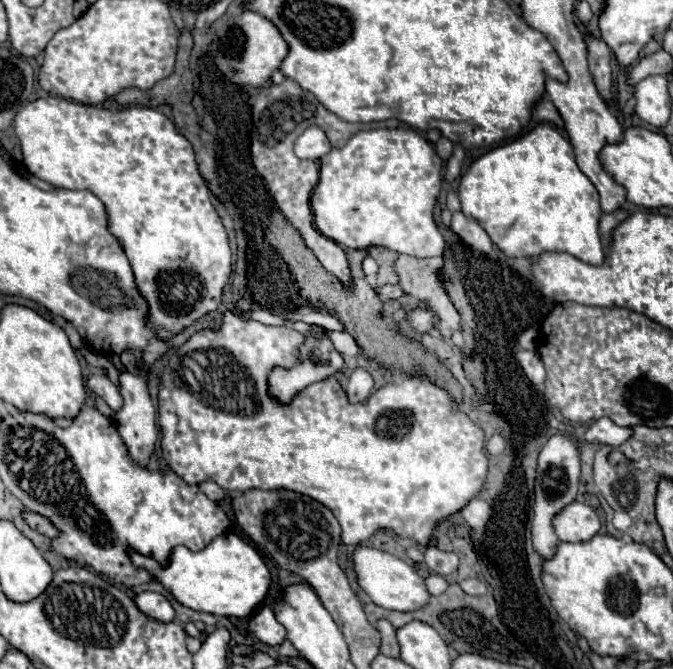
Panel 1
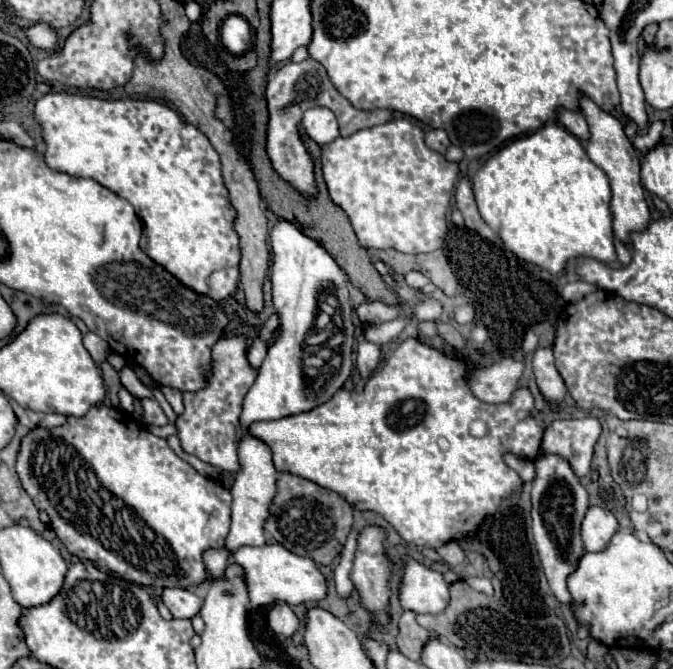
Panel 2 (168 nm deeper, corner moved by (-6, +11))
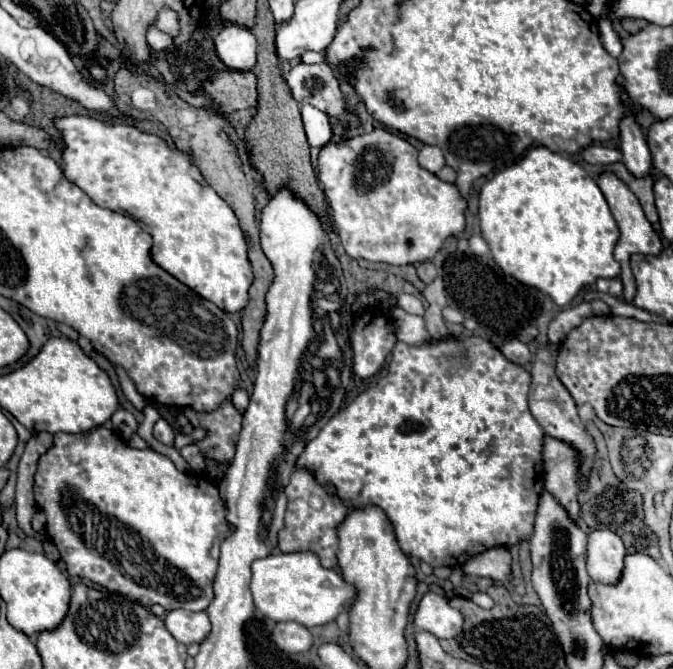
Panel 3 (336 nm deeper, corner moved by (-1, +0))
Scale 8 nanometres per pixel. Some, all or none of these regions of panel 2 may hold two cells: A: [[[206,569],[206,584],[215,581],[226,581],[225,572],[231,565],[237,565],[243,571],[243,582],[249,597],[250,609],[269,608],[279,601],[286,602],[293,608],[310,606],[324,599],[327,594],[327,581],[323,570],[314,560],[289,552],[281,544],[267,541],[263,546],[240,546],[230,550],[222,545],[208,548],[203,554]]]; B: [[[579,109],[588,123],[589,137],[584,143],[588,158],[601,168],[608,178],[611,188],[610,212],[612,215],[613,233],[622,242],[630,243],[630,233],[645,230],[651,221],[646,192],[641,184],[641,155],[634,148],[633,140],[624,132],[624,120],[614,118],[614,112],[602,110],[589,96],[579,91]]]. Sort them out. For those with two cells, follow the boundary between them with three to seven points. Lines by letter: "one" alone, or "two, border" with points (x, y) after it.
A: one
B: one

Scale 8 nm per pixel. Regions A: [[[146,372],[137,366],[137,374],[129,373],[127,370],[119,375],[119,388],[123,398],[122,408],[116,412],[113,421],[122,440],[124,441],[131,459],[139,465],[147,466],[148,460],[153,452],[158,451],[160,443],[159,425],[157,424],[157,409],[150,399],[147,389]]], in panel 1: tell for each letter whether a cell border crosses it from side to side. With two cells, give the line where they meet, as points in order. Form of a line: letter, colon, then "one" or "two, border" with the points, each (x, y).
A: one

